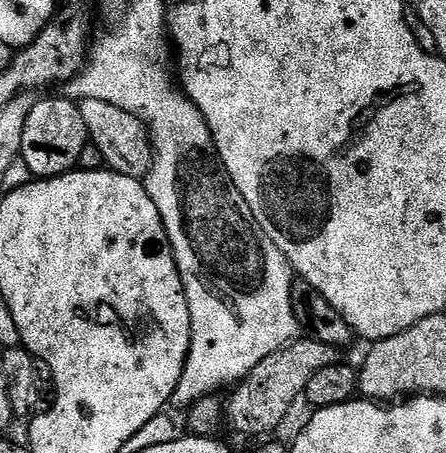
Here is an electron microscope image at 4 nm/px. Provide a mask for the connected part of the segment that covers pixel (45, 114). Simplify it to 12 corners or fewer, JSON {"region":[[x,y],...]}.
{"region":[[67,97],[37,98],[20,134],[29,176],[79,164],[86,121]]}

